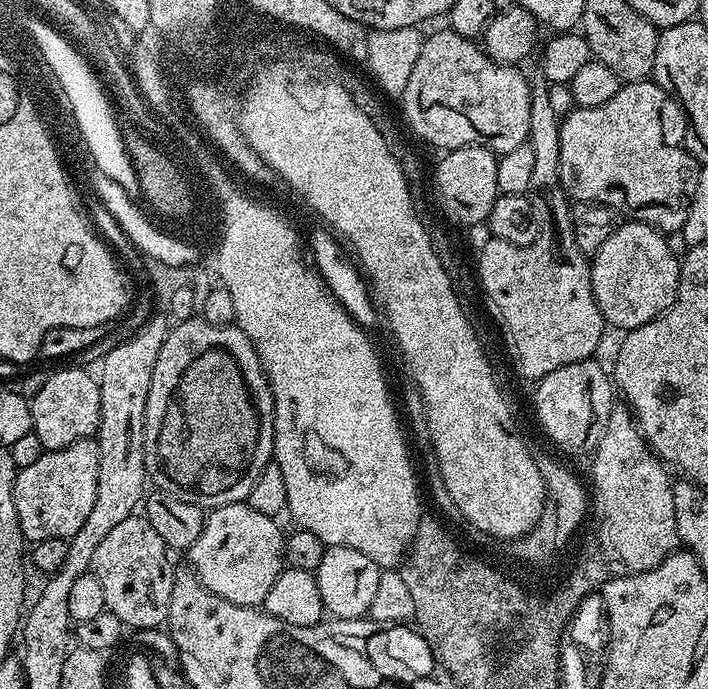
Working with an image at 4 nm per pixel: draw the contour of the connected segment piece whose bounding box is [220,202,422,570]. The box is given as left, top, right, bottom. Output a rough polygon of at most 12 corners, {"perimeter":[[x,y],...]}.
{"perimeter":[[273,216],[222,287],[274,398],[287,515],[382,570],[422,519],[369,333]]}

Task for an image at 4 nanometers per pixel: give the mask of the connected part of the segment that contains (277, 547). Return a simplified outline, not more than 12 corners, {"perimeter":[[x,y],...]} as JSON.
{"perimeter":[[246,502],[213,508],[187,549],[206,590],[263,605],[285,533]]}

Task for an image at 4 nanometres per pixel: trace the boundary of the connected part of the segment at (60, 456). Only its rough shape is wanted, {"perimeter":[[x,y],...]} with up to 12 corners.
{"perimeter":[[98,443],[19,469],[25,541],[68,540],[94,510]]}

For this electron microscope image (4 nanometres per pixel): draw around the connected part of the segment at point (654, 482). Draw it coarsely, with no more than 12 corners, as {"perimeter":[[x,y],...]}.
{"perimeter":[[627,403],[590,459],[603,551],[629,573],[678,548],[669,469]]}

